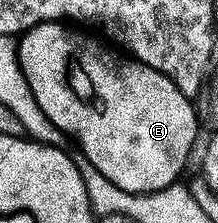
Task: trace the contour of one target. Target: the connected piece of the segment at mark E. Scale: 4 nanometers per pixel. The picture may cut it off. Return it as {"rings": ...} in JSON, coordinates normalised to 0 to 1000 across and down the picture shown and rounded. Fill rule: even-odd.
{"rings":[[[188,103],[179,121],[156,121],[96,161],[92,188],[78,197],[83,287],[101,296],[110,345],[156,422],[156,448],[183,471],[183,489],[202,489],[202,525],[220,525],[220,543],[239,543],[239,561],[257,561],[257,578],[280,587],[307,628],[339,623],[344,650],[376,673],[381,700],[372,709],[390,726],[417,731],[459,776],[477,776],[477,794],[495,794],[495,812],[514,812],[514,830],[532,830],[532,848],[569,848],[569,865],[606,865],[610,874],[693,874],[766,857],[775,839],[803,834],[830,807],[817,798],[849,776],[853,744],[872,731],[872,691],[885,686],[890,655],[908,641],[917,556],[904,475],[858,426],[826,417],[826,399],[807,399],[807,381],[752,327],[670,300],[656,283],[596,256],[537,265],[500,229],[500,220],[509,224],[500,206],[486,206],[491,215],[463,211],[440,179],[408,175],[404,161],[372,157],[358,139],[372,135],[326,130],[284,103]]]}

